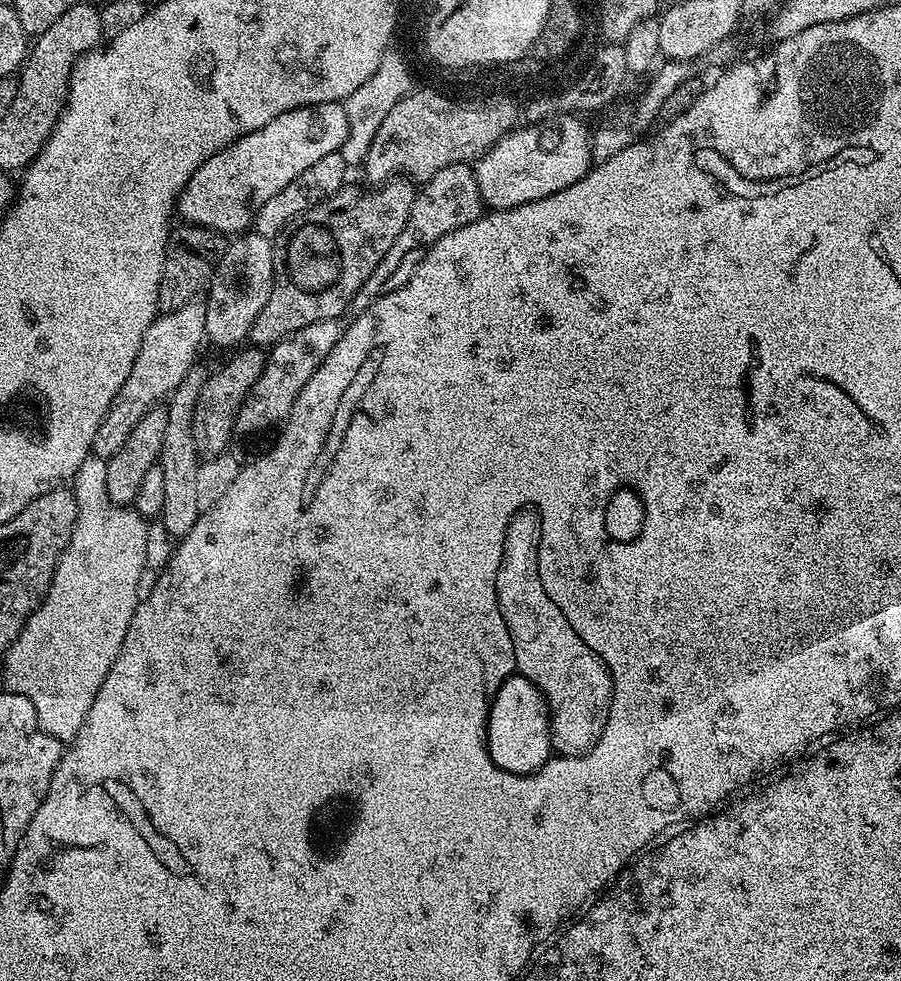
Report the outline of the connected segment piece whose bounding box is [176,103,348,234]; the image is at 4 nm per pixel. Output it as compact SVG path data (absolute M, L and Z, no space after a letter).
M343 103L339 104L313 104L311 108L290 110L286 114L278 114L274 122L266 122L262 130L254 130L242 138L238 138L230 146L218 150L190 178L190 182L180 191L180 199L176 202L176 212L185 225L198 228L209 228L221 234L244 234L253 227L258 210L278 190L283 190L289 182L294 182L306 166L314 166L318 158L326 158L326 154L338 152L346 142L347 118Z

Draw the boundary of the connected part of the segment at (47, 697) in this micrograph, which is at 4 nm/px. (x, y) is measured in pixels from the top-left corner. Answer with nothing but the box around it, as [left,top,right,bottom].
[3,454,148,742]

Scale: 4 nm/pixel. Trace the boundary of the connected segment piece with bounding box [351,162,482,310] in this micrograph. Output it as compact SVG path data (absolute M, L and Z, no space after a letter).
M471 163L451 164L442 166L429 180L417 191L414 198L414 206L410 206L410 218L406 218L406 226L402 226L402 234L394 238L394 246L386 250L382 262L370 274L370 278L358 290L358 294L352 299L351 307L356 310L363 310L374 303L376 297L385 291L388 279L400 268L400 263L415 250L419 244L431 246L436 244L446 234L466 226L477 220L482 215L482 201L476 173Z

